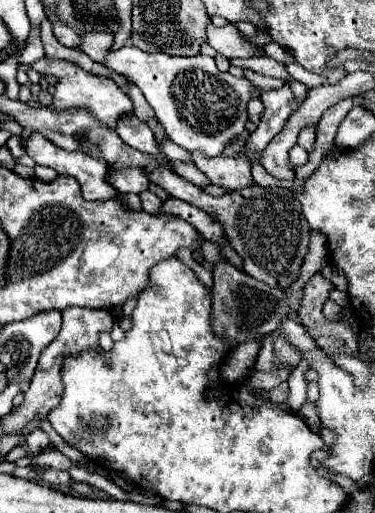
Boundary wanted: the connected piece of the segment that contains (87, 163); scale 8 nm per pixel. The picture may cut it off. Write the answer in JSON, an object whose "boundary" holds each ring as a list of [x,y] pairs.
{"boundary":[[[33,132],[31,138],[27,140],[27,154],[39,164],[39,166],[49,166],[53,170],[57,170],[57,174],[63,176],[73,176],[79,184],[81,184],[81,192],[85,200],[111,200],[115,198],[119,192],[107,182],[107,172],[109,172],[109,164],[101,158],[89,156],[89,154],[81,154],[81,152],[67,152],[59,146],[55,146],[49,138],[45,138],[41,132]]]}

